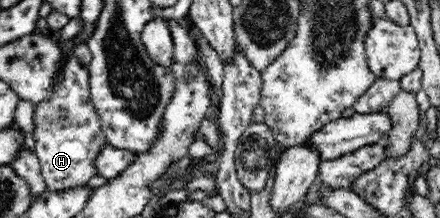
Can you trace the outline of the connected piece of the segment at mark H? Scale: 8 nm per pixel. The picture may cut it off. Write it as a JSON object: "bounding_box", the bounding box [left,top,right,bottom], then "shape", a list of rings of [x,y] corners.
{"bounding_box":[34,54,107,192],"shape":[[[71,54],[64,61],[53,93],[47,101],[34,107],[34,151],[47,190],[51,192],[83,187],[95,175],[95,157],[99,155],[100,147],[107,143],[89,97],[89,79],[87,67],[81,66],[77,57]]]}

